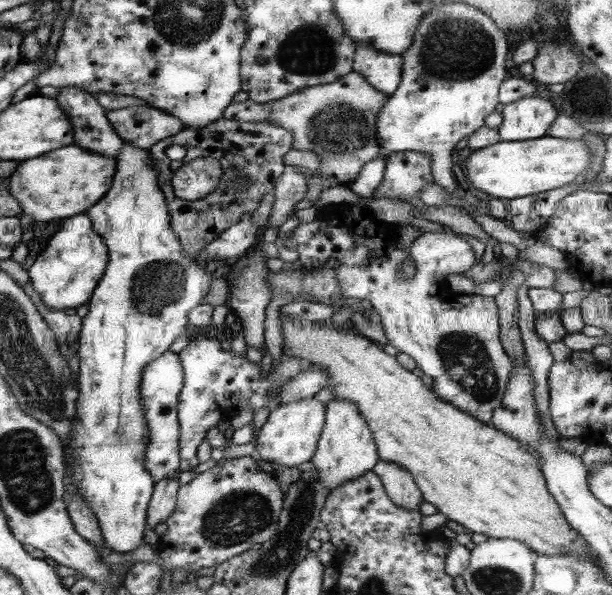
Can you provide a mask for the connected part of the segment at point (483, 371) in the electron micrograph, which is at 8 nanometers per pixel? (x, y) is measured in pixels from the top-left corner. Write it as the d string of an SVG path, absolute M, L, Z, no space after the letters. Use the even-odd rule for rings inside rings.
M413 151L391 152L386 154L386 158L384 177L372 196L357 195L356 202L336 204L333 206L333 218L321 217L323 208L319 208L319 215L313 222L299 223L288 237L297 242L296 250L299 252L299 262L303 270L317 271L324 267L327 261L336 262L336 281L344 298L369 300L381 316L388 344L399 353L415 359L417 367L433 379L431 388L439 398L490 424L494 408L501 406L513 369L512 359L507 356L501 343L499 309L493 297L476 294L461 296L455 294L447 284L446 278L449 274L467 272L476 263L475 252L467 241L451 232L435 234L430 231L417 237L411 246L401 248L399 226L375 220L374 213L367 206L368 200L399 198L407 201L411 196L419 197L421 191L434 182L431 157L428 154ZM408 258L412 258L415 263L415 274L411 278L400 277L399 267Z

